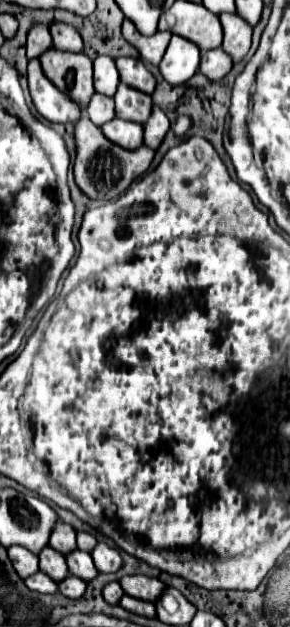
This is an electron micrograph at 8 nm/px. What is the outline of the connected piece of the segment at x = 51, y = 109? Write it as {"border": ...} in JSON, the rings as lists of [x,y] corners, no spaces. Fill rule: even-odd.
{"border":[[[40,61],[28,63],[28,87],[36,111],[50,123],[76,123],[82,109],[58,91],[42,73]]]}

